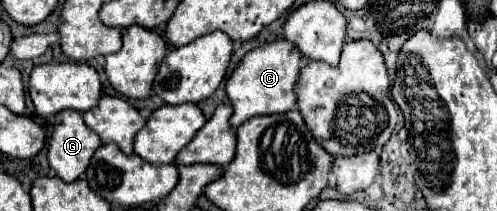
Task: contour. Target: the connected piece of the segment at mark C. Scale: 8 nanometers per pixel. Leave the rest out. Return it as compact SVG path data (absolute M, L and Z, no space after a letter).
M273 40L269 44L257 46L251 52L245 54L245 58L239 62L239 66L233 70L231 78L227 80L227 96L233 104L233 116L231 126L237 128L245 120L253 116L265 116L265 114L281 114L287 110L293 110L297 106L295 96L295 84L299 78L303 66L301 52L291 42Z

